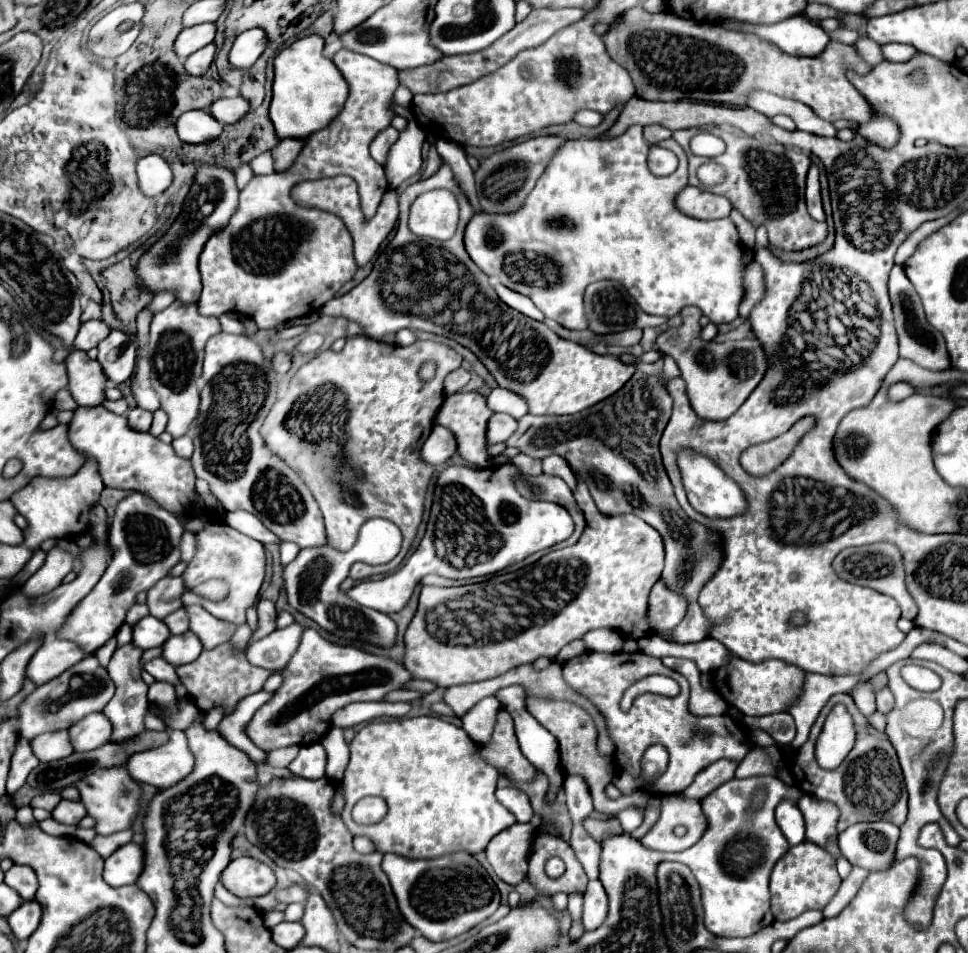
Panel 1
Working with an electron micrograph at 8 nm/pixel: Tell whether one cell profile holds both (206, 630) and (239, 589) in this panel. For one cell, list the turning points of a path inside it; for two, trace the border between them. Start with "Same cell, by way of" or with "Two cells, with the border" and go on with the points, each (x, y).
Two cells, with the border (185, 606), (201, 605), (214, 617), (229, 621), (237, 626)

